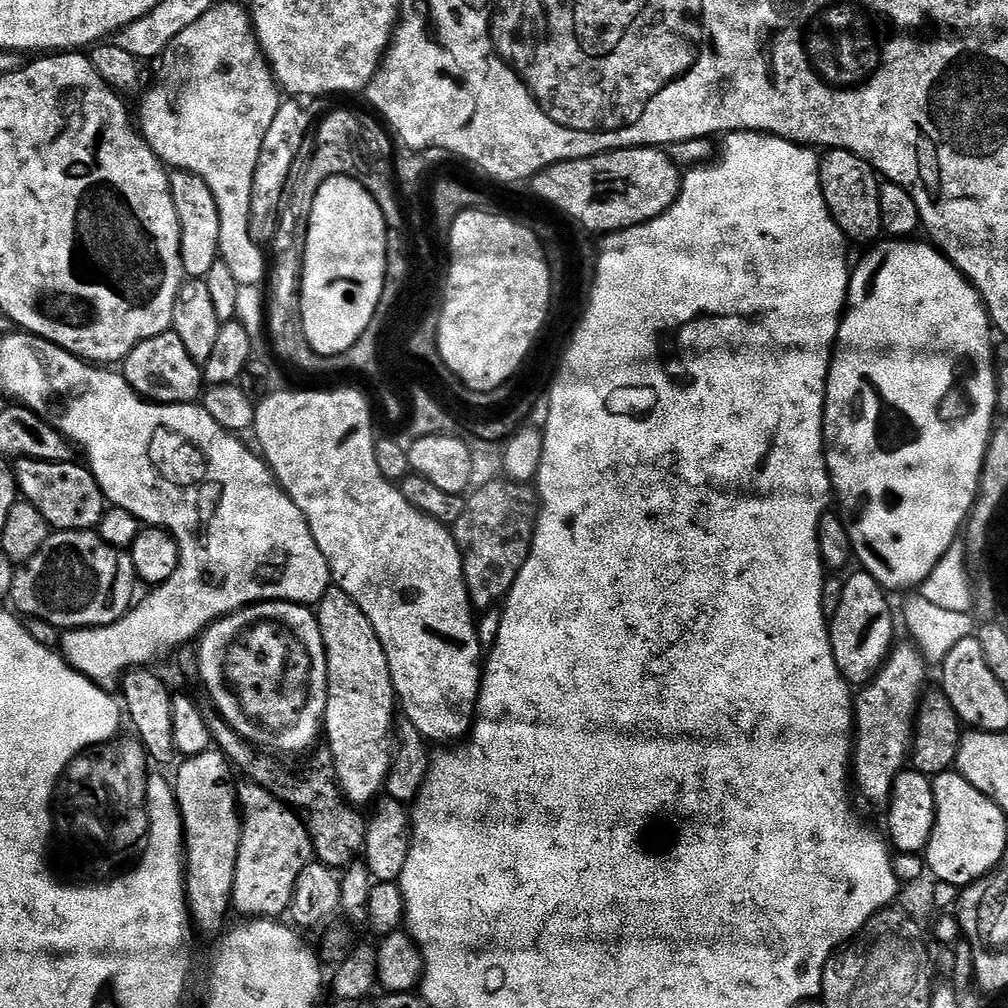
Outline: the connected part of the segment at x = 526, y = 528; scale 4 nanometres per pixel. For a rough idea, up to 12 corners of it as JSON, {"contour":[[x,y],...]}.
{"contour":[[499,479],[454,525],[476,610],[507,597],[530,554],[537,493]]}

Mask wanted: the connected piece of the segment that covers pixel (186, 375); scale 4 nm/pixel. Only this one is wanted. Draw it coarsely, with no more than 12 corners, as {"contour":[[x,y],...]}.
{"contour":[[169,330],[122,361],[135,392],[158,404],[201,398],[200,356]]}

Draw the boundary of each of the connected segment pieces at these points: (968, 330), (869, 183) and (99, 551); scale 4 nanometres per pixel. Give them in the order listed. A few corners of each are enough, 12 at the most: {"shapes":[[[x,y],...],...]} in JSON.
{"shapes":[[[931,243],[853,267],[824,457],[859,567],[915,589],[998,416],[994,328]],[[858,154],[820,156],[822,198],[853,245],[881,239],[881,177]],[[53,531],[16,568],[11,607],[101,628],[138,573],[95,531]]]}

